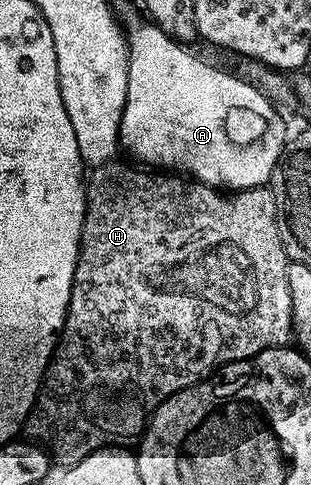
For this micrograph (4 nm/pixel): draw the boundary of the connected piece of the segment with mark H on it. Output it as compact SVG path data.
M112 160L103 166L94 167L86 179L87 211L79 237L79 259L75 265L71 303L63 321L63 332L59 336L54 354L51 355L51 365L47 367L39 395L35 397L35 404L25 423L26 437L44 447L56 463L64 462L62 465L67 468L99 450L119 448L127 444L130 438L138 439L146 431L149 416L154 414L160 402L173 397L178 390L188 390L196 382L203 381L220 364L252 358L273 346L286 346L293 338L287 275L289 259L281 244L281 232L277 224L277 200L271 189L267 186L254 186L248 190L224 192L214 186L207 186L204 182L172 176L167 172L134 170L119 161Z

